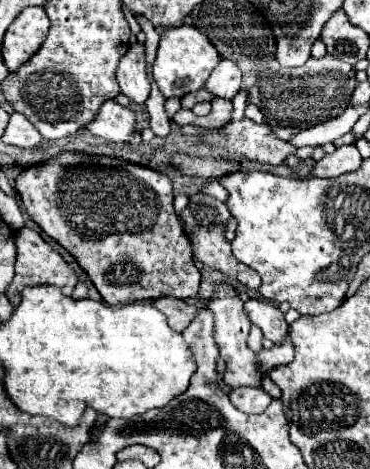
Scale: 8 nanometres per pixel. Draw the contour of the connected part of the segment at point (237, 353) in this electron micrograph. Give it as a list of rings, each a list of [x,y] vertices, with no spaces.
[[[219,286],[207,308],[215,316],[215,342],[217,342],[219,350],[223,352],[223,360],[227,364],[227,368],[223,372],[223,382],[231,390],[243,388],[243,386],[261,388],[261,380],[263,380],[263,376],[267,376],[267,372],[261,370],[261,366],[257,362],[257,354],[253,350],[249,350],[249,346],[247,346],[247,336],[249,336],[251,322],[249,322],[245,310],[243,310],[243,300],[239,300],[239,296],[233,288]]]

